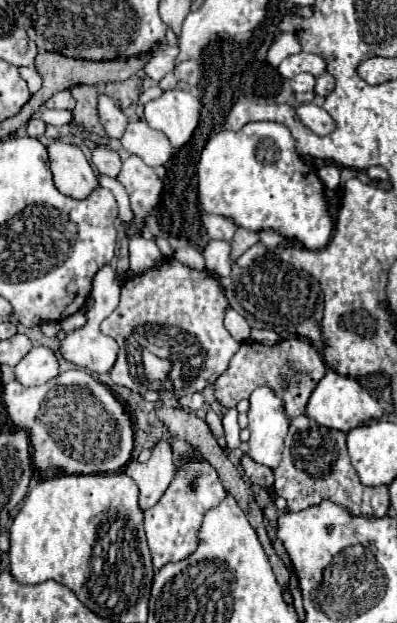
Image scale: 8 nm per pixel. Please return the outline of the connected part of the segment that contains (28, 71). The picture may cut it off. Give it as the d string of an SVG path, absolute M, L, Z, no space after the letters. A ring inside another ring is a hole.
M20 67L18 73L22 75L22 79L28 83L28 89L34 93L38 91L38 87L42 87L42 79L40 75L34 71L34 67Z

